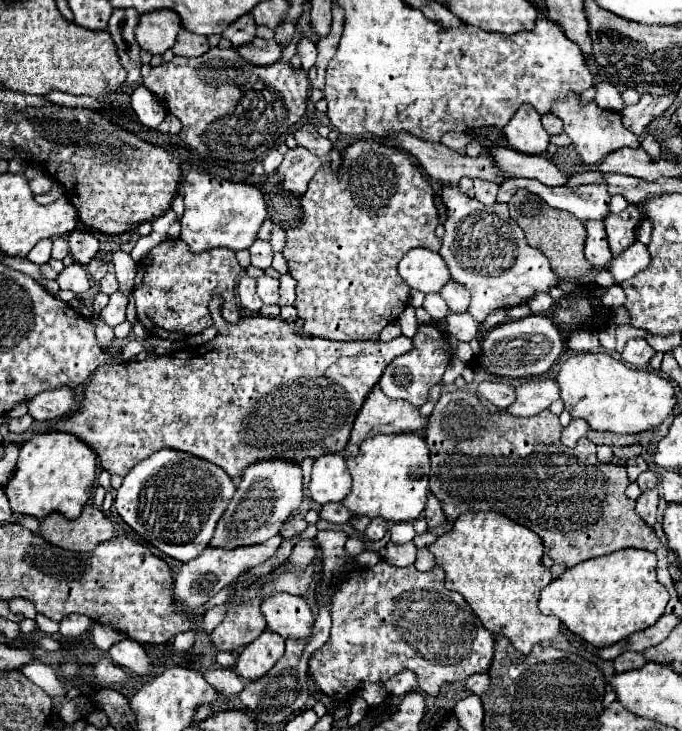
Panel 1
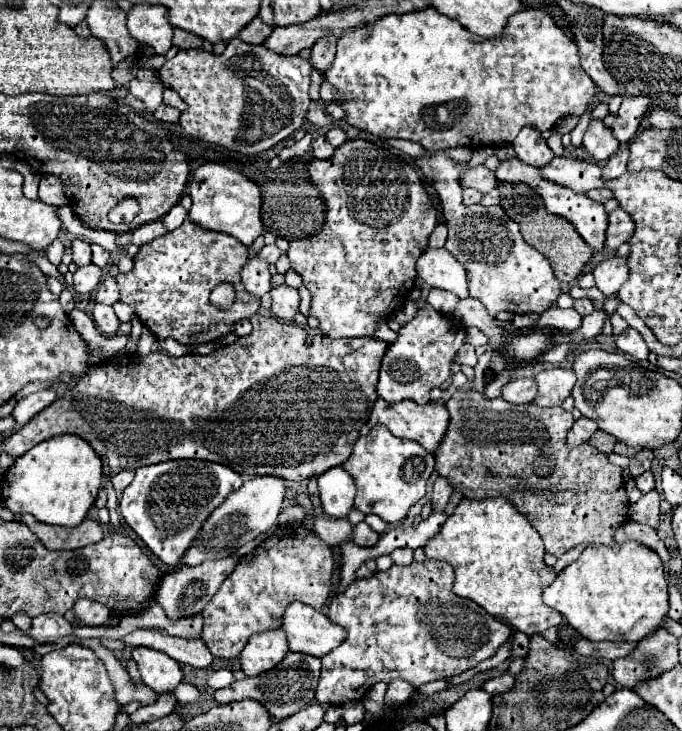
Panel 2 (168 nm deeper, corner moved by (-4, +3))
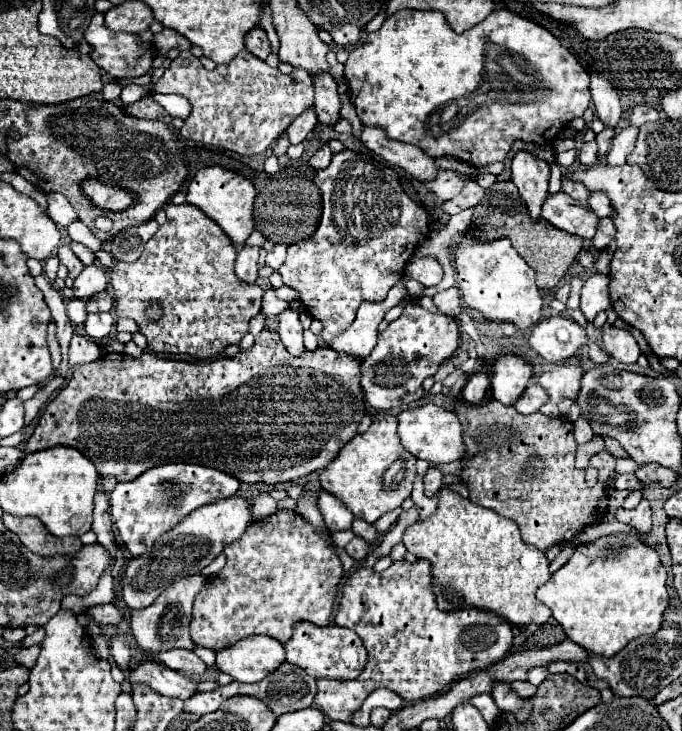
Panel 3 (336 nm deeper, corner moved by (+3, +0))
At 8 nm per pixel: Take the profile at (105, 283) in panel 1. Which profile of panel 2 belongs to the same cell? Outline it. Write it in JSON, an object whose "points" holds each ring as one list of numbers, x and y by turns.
{"points":[[106,277,98,285,98,291,94,295,94,301,96,303,104,303,104,305,114,305,118,301,118,285,116,285,116,279]]}

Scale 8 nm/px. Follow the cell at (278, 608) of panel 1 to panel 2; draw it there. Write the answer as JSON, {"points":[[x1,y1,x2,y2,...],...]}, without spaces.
{"points":[[304,603,288,605,282,625,290,651,324,657,346,639,346,631,332,623,324,613]]}

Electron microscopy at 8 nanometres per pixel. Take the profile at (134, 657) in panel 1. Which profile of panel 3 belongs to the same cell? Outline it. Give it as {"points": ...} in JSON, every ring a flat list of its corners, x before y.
{"points":[[143,662,137,668,129,670,129,682,145,684,153,692,171,698,189,698,195,694,197,680,191,680,175,670,169,670,161,662]]}

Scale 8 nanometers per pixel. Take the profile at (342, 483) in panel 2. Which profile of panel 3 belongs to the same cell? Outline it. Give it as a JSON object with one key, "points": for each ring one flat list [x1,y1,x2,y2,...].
{"points":[[319,490,317,494,317,504,319,510,323,514,323,520,329,528,329,532,337,532,337,530,349,530,351,522,353,522,353,514,349,514,349,510,345,510,343,502,337,500,331,492,327,490]]}

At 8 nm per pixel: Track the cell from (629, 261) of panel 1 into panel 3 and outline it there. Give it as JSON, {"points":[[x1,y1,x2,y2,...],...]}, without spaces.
{"points":[[593,272,581,290,581,310,587,320,593,320,597,312,611,306,609,300,609,276]]}

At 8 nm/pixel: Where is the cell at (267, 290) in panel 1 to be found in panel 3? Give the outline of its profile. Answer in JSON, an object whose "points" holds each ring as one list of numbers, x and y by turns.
{"points":[[285,308,279,316,277,316,277,322,279,322,279,336,281,336,281,342,285,344,287,352,297,356,297,354,303,354,305,352,305,346,303,346,303,326,299,322,299,314,291,308]]}

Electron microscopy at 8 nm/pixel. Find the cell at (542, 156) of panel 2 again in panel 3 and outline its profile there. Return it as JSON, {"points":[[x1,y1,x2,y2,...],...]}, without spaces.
{"points":[[521,150,513,156,511,182,519,188,521,198,527,202,531,218,539,218,541,214,541,204,549,188,549,176,549,164,545,160,539,160,531,152]]}

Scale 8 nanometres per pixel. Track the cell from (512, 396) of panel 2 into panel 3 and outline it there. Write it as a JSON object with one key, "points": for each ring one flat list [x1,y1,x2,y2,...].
{"points":[[533,382,533,384,529,384,525,388,525,392,521,394,521,398,513,406,521,414,533,414,533,412,537,412,541,408,541,404,545,404,545,398,547,398,545,390,539,384]]}

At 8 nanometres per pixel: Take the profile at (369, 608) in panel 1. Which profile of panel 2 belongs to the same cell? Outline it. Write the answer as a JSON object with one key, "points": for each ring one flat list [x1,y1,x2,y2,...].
{"points":[[426,559,352,581,338,593,328,617,346,629,346,641,322,657,316,699,322,705,360,701,378,681,404,679,416,687,474,669,508,641,512,629,470,599,452,593,454,569,448,561]]}

